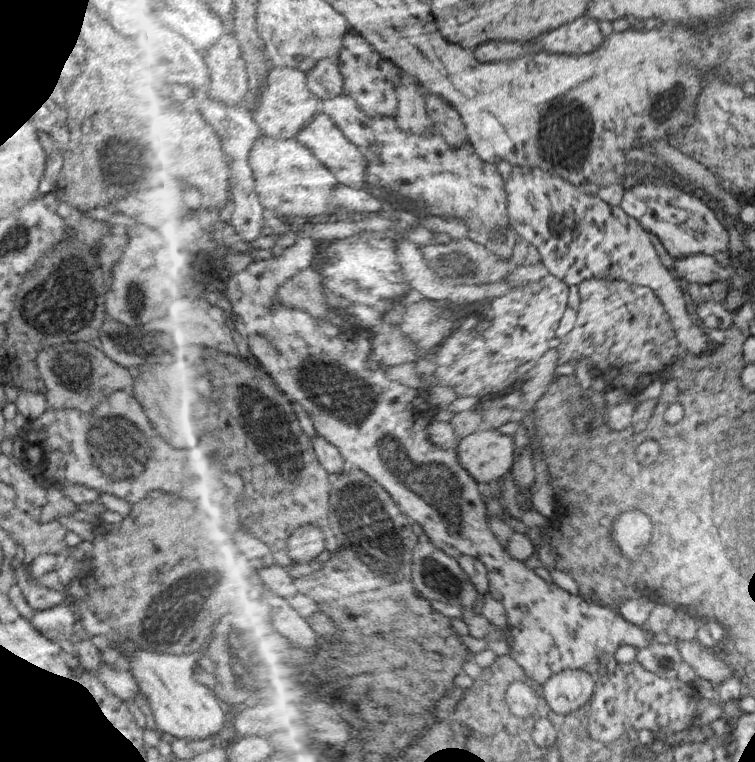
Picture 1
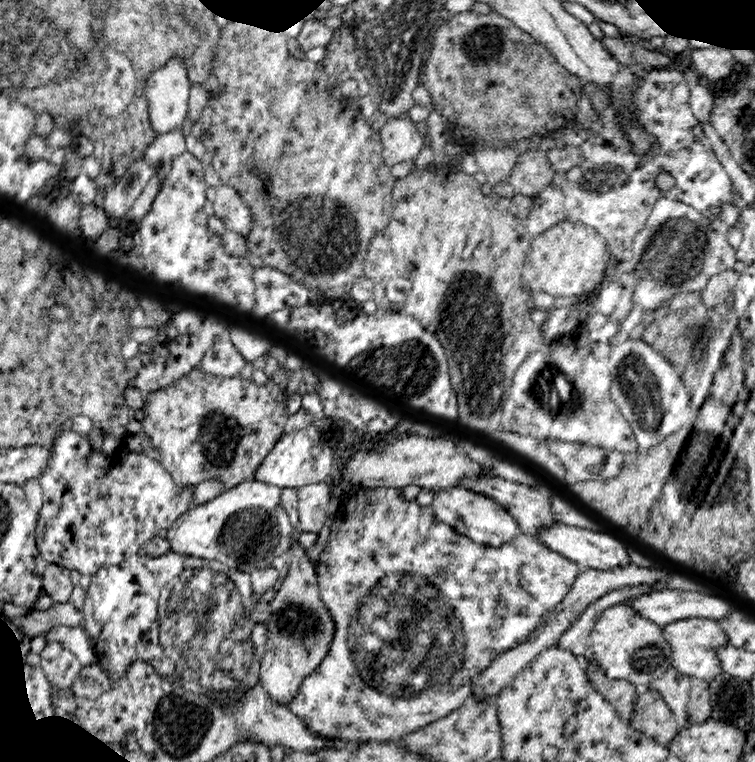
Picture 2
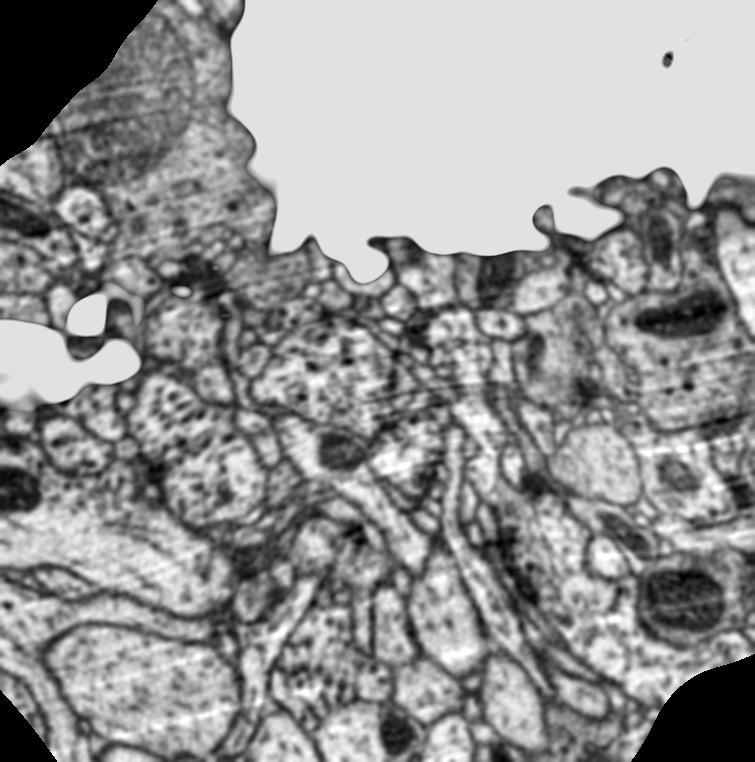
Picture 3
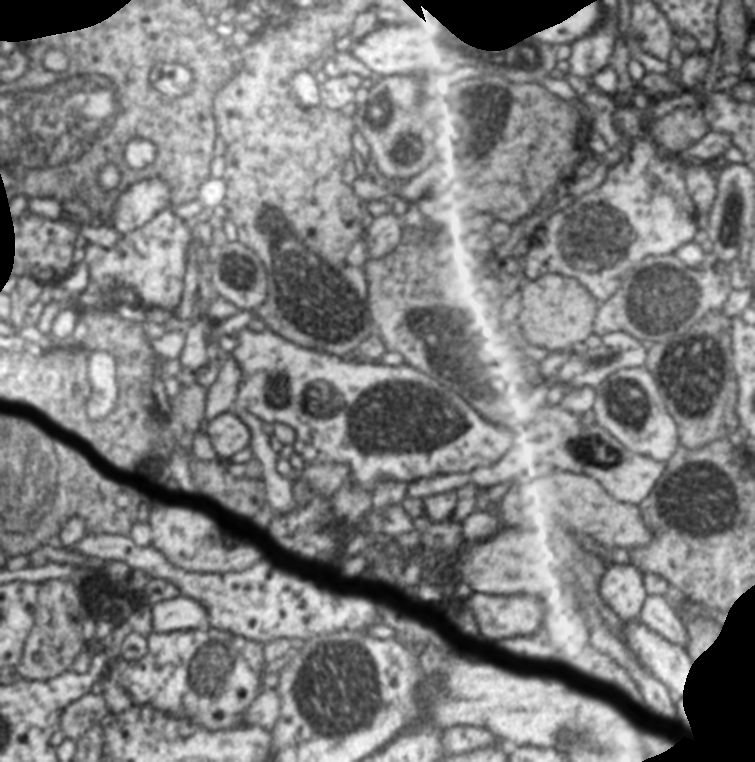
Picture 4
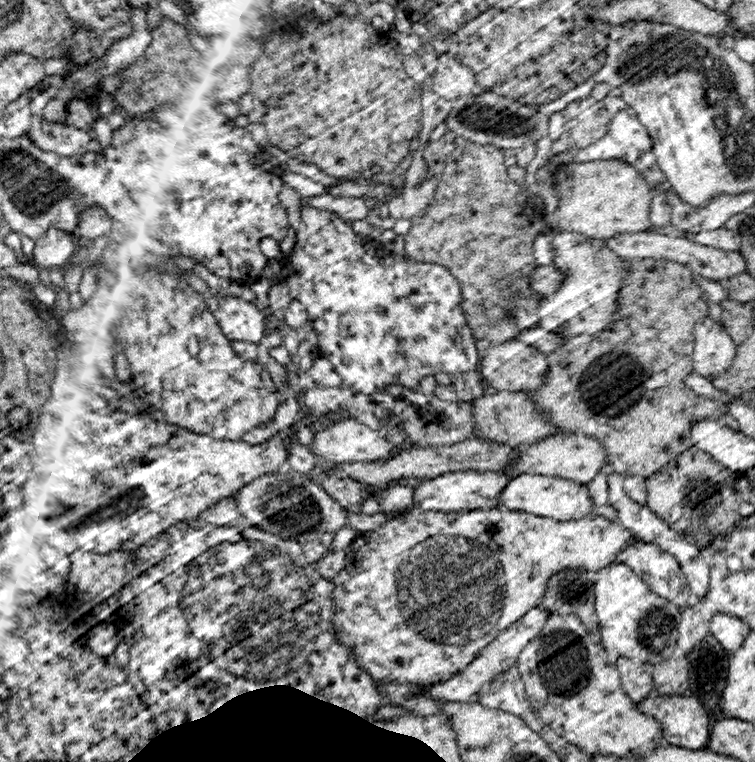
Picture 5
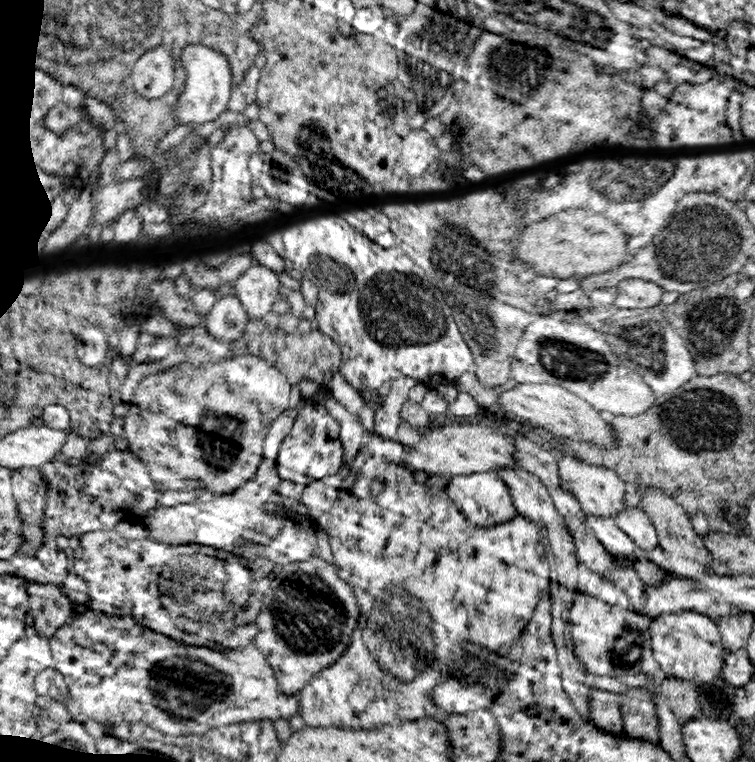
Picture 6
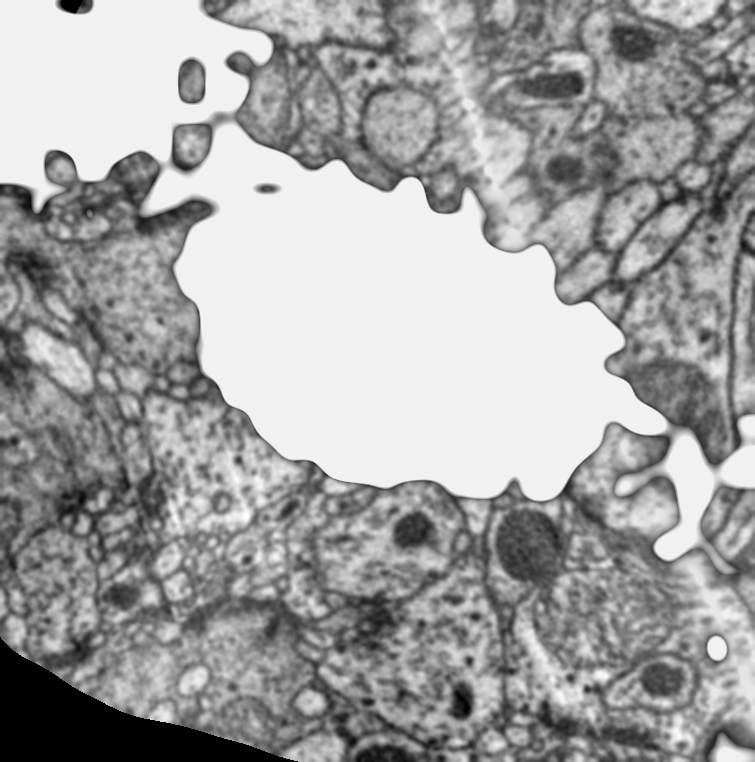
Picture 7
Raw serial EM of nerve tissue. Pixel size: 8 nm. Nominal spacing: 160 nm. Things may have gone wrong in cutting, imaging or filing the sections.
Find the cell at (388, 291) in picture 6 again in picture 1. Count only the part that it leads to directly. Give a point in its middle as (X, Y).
(379, 426)

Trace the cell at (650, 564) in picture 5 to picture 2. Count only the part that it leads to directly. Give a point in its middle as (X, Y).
(694, 639)

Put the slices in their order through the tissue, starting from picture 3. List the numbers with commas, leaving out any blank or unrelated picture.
3, 1, 4, 6, 2, 7, 5

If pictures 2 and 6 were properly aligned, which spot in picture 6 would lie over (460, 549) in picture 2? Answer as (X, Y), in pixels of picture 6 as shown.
(452, 538)

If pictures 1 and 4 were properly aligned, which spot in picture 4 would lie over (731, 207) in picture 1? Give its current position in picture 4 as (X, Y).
(135, 696)

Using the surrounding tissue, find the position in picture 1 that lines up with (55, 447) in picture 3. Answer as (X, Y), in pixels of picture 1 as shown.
(658, 175)

